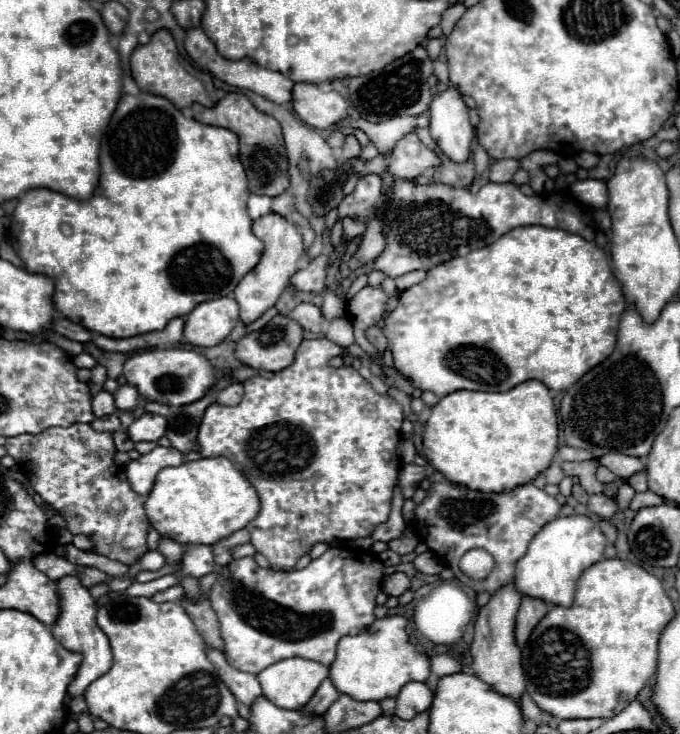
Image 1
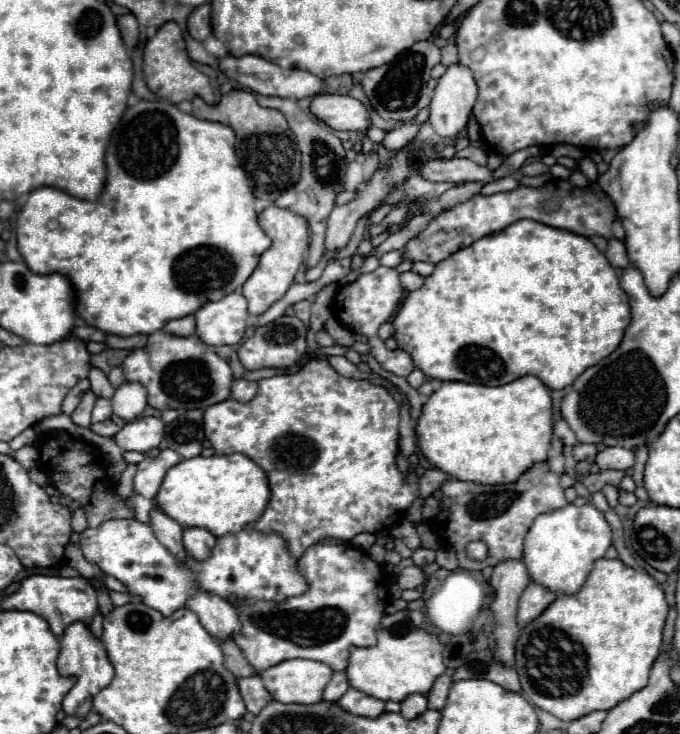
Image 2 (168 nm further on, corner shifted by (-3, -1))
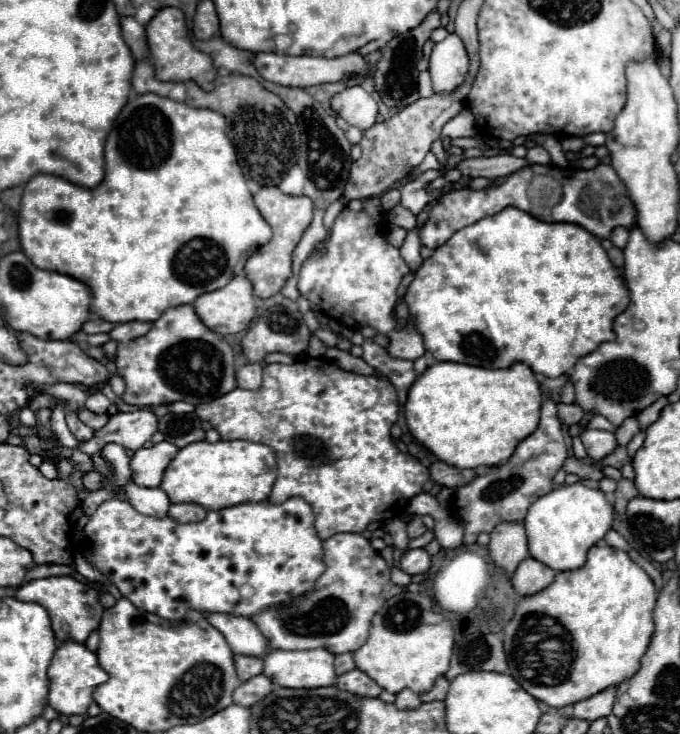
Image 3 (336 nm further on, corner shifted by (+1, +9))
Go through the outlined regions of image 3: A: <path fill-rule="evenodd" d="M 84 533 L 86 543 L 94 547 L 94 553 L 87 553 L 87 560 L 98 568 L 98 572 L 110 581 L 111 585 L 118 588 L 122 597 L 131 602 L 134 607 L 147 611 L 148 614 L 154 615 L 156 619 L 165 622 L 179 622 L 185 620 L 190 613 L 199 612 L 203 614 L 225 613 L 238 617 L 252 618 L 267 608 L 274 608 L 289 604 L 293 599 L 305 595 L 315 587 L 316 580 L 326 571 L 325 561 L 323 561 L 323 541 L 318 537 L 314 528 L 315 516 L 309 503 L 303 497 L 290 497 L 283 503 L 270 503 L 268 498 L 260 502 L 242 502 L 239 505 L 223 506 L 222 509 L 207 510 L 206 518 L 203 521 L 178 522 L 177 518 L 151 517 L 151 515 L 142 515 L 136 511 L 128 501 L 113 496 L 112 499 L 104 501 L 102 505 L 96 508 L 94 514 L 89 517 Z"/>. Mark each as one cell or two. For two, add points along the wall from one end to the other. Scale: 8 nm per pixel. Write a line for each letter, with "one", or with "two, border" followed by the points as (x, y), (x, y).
A: one

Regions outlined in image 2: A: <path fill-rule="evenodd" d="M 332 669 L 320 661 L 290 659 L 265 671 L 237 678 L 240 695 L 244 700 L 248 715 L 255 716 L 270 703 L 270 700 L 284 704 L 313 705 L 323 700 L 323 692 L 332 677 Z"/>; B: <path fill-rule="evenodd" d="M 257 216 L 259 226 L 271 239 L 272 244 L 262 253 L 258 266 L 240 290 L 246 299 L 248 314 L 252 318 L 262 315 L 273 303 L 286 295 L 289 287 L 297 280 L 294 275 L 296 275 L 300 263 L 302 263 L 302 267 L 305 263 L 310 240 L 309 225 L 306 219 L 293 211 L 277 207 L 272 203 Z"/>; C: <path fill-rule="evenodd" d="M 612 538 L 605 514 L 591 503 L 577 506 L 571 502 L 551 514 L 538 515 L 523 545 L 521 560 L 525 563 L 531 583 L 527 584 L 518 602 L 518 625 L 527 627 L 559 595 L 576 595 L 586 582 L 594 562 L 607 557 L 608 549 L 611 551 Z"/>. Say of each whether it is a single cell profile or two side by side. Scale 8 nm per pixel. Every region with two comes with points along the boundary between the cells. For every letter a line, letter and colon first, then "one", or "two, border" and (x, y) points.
A: two, border (259, 674), (263, 686), (271, 699)
B: one
C: two, border (531, 582), (537, 582), (559, 594)

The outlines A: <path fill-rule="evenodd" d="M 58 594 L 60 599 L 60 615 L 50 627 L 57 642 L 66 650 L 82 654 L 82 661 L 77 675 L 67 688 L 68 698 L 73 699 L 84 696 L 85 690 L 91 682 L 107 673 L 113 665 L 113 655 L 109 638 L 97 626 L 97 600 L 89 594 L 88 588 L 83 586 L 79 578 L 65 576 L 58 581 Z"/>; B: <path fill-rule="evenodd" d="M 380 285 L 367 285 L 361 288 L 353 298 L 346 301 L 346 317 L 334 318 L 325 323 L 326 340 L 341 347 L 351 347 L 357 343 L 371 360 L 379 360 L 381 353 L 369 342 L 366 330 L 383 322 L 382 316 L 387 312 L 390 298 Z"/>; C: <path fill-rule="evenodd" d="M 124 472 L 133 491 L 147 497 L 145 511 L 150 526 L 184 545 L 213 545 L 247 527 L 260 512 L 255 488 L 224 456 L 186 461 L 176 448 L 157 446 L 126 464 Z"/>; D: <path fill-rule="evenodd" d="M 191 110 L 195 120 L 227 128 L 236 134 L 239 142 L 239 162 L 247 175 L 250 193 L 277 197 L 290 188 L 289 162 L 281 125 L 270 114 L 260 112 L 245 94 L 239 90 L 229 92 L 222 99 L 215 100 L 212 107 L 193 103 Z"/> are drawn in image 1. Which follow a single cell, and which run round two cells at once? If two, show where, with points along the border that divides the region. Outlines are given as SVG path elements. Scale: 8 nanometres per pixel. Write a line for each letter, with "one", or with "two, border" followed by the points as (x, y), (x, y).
A: one
B: two, border (345, 317), (351, 322), (354, 342)
C: two, border (184, 459), (176, 466), (164, 467), (156, 475), (147, 497)
D: one

